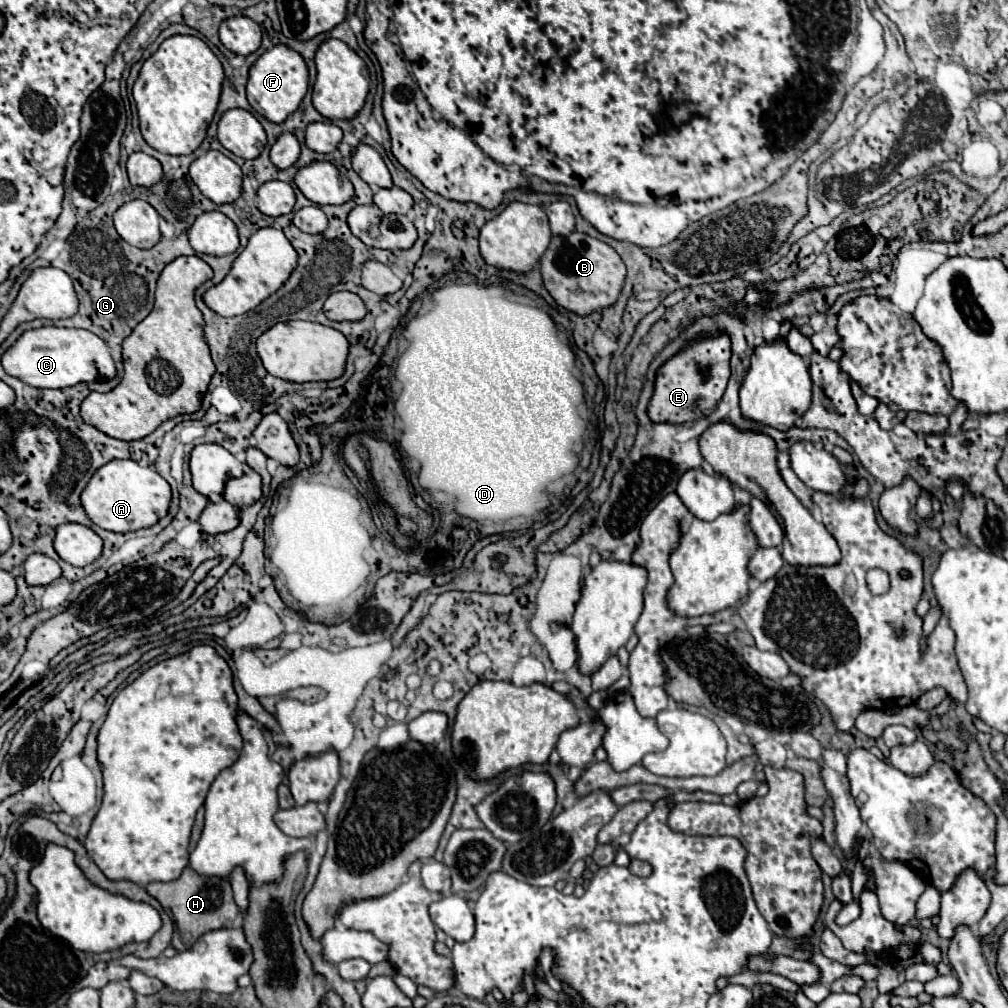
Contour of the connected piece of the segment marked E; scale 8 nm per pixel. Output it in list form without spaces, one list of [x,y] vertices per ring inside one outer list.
[[[727,336],[705,338],[691,342],[677,356],[667,360],[655,380],[655,392],[649,402],[649,418],[653,422],[695,422],[705,416],[705,410],[711,410],[721,400],[725,386],[729,382],[729,358],[731,358],[731,342]]]

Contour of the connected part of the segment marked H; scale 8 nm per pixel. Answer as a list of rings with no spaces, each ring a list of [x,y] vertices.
[[[189,866],[183,870],[183,874],[177,880],[173,880],[173,882],[151,882],[145,886],[145,890],[155,900],[159,900],[163,910],[171,910],[175,926],[177,926],[179,940],[183,944],[183,946],[173,946],[177,952],[185,952],[187,948],[191,948],[193,942],[205,932],[211,932],[217,928],[231,928],[231,922],[239,914],[239,908],[233,900],[233,892],[231,892],[231,882],[219,880],[219,878],[199,876]]]

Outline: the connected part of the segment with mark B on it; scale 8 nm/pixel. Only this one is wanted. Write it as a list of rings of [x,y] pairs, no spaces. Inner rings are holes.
[[[563,200],[553,202],[545,208],[545,212],[549,216],[553,234],[557,234],[551,238],[551,244],[541,258],[541,274],[543,274],[543,284],[547,292],[553,296],[553,300],[561,308],[575,312],[579,316],[601,312],[613,306],[625,282],[625,264],[619,258],[619,254],[601,240],[595,240],[581,232],[573,232],[575,218],[567,202]]]

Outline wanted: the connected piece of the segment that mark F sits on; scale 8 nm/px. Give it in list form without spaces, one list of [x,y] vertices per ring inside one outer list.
[[[277,44],[265,54],[261,54],[261,58],[249,70],[247,100],[257,114],[267,118],[269,122],[281,124],[287,120],[289,114],[293,114],[299,108],[301,100],[307,94],[307,88],[309,88],[309,72],[301,54],[283,44]]]

